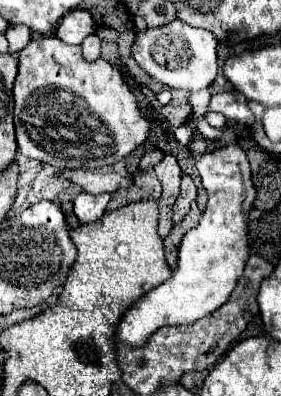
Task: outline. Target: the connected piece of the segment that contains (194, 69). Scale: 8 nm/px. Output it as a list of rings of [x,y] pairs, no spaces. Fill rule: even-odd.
[[[173,20],[157,28],[145,28],[145,32],[137,32],[133,42],[133,58],[157,82],[167,84],[169,88],[197,92],[209,88],[217,76],[215,48],[217,38],[209,30],[193,28],[181,20]]]

